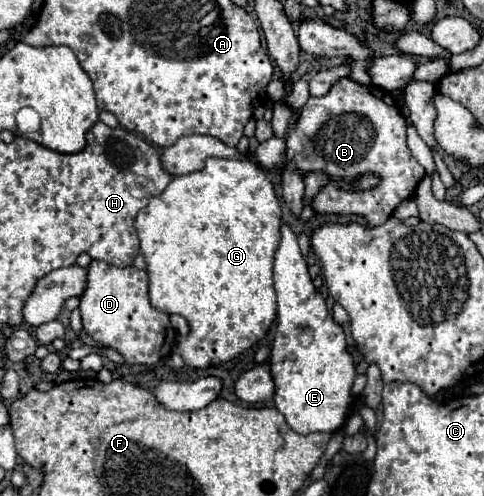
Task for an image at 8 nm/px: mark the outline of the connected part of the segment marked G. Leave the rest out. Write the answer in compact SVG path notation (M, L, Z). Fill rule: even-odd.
M207 159L205 161L205 169L203 171L195 171L195 173L187 173L187 175L179 175L173 177L171 183L167 185L167 189L153 197L149 201L147 207L143 207L137 213L135 219L135 229L137 229L137 237L141 241L141 253L147 261L147 273L149 273L149 297L151 297L151 305L165 311L165 313L179 313L181 317L187 319L191 331L185 337L179 340L175 351L183 357L187 367L195 367L195 369L206 369L217 363L225 363L231 361L233 357L241 355L245 349L249 349L253 343L257 343L259 339L263 339L271 327L271 323L275 321L277 315L277 299L275 299L275 289L273 289L273 255L279 247L281 241L281 207L275 195L275 189L269 181L269 177L251 161L233 161L233 159Z

